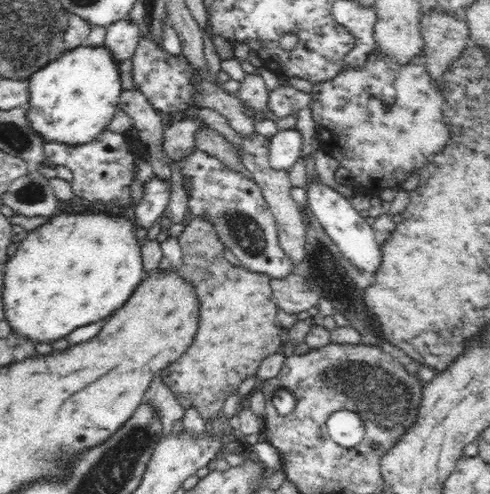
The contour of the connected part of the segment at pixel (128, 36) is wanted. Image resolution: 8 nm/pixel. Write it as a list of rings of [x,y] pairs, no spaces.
[[[128,18],[114,22],[106,30],[104,45],[114,53],[115,59],[122,63],[126,59],[132,59],[138,48],[140,29]]]

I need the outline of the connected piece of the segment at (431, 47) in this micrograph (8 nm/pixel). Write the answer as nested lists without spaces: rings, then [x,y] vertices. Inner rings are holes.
[[[438,8],[422,14],[420,33],[424,41],[422,54],[427,58],[426,68],[434,82],[442,80],[450,64],[474,45],[467,21],[439,12]]]

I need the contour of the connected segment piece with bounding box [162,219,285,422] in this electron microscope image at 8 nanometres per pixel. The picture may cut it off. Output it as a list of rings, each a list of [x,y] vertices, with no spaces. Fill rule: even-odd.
[[[195,219],[184,228],[179,237],[180,247],[183,253],[182,265],[177,269],[177,275],[185,280],[185,283],[194,286],[194,292],[200,302],[200,322],[198,332],[192,342],[192,346],[180,356],[180,360],[172,362],[168,368],[162,370],[164,384],[170,386],[172,394],[182,408],[196,408],[200,416],[206,422],[207,419],[218,418],[223,414],[224,402],[238,390],[238,386],[255,374],[260,364],[282,349],[285,341],[285,329],[277,321],[278,306],[275,304],[270,277],[263,272],[252,272],[242,266],[232,266],[224,258],[224,247],[217,239],[216,229],[211,223]]]

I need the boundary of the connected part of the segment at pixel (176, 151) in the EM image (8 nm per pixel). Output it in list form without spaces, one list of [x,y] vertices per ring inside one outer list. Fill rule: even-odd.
[[[190,116],[187,120],[170,122],[163,132],[163,153],[169,157],[184,157],[195,146],[195,132],[205,122]]]

